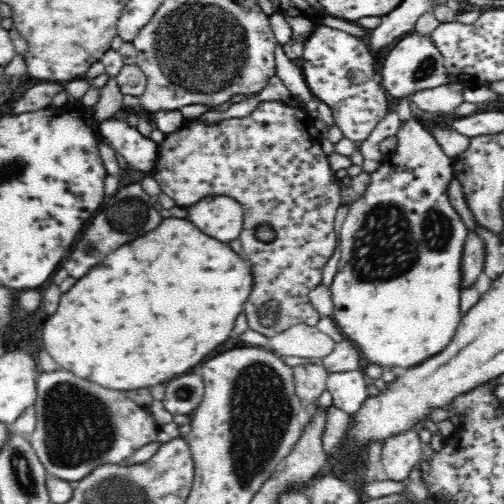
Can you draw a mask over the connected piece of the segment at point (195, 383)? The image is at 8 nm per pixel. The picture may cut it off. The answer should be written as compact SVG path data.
M196 374L176 378L166 386L163 403L173 415L191 416L204 400L204 380Z

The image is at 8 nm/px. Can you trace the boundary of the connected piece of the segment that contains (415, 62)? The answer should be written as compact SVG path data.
M415 32L398 40L383 61L384 65L380 72L381 86L390 101L410 100L418 92L439 88L452 82L443 64L441 52L429 41L428 36L419 37Z

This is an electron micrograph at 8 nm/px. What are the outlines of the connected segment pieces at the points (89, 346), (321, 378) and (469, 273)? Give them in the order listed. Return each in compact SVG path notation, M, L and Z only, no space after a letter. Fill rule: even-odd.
M166 218L156 230L152 230L152 232L140 236L138 240L124 244L118 250L110 252L106 256L104 264L98 264L96 268L92 268L82 280L76 282L76 286L68 294L62 296L60 306L58 306L58 314L54 314L52 320L48 320L44 326L43 342L45 349L62 368L74 372L80 378L92 380L104 388L110 388L110 390L148 388L148 386L168 382L180 374L190 372L194 366L198 366L202 360L206 360L206 356L210 352L214 352L220 344L224 344L230 338L234 324L236 324L238 316L242 314L244 304L248 302L252 290L254 290L254 273L252 273L252 261L250 259L246 259L236 250L232 250L226 242L220 242L220 240L204 234L200 228L196 228L192 224L192 221L188 222L187 218L184 220L182 218Z
M310 363L294 368L293 378L296 396L304 405L317 406L318 399L326 392L326 382L330 374L324 367Z
M470 231L464 242L462 254L462 288L474 285L483 272L486 258L484 239L476 231Z

